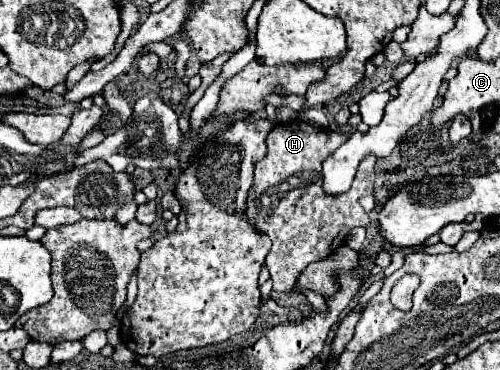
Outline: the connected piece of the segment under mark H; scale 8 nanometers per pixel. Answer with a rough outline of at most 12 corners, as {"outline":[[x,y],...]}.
{"outline":[[276,124],[246,216],[268,234],[266,268],[290,292],[370,218],[376,156],[348,192],[322,162],[350,134]]}

